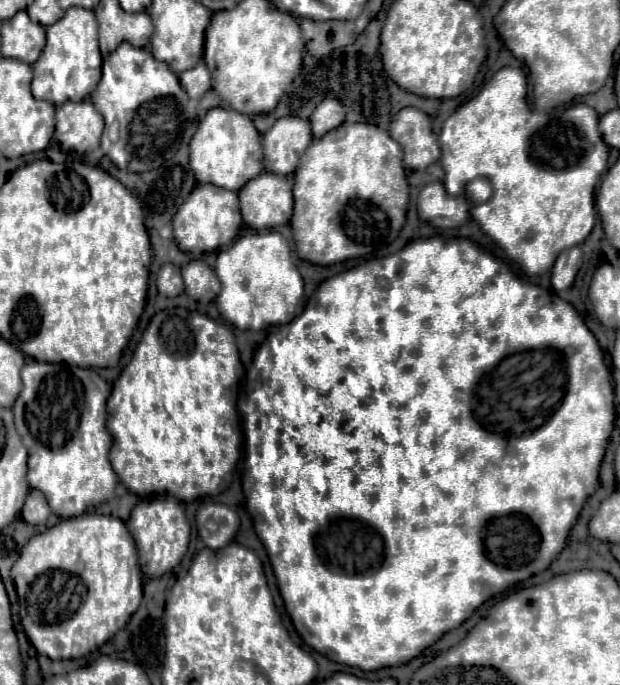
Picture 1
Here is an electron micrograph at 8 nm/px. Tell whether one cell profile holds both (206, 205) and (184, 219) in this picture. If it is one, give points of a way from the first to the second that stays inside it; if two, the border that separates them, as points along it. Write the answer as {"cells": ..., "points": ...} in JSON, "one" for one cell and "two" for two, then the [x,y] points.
{"cells":"one","points":[[191,207]]}

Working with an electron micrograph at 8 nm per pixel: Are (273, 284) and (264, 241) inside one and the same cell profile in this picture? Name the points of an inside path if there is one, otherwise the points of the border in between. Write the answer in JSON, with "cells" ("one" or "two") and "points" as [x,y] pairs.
{"cells":"one","points":[[276,283],[270,248]]}

